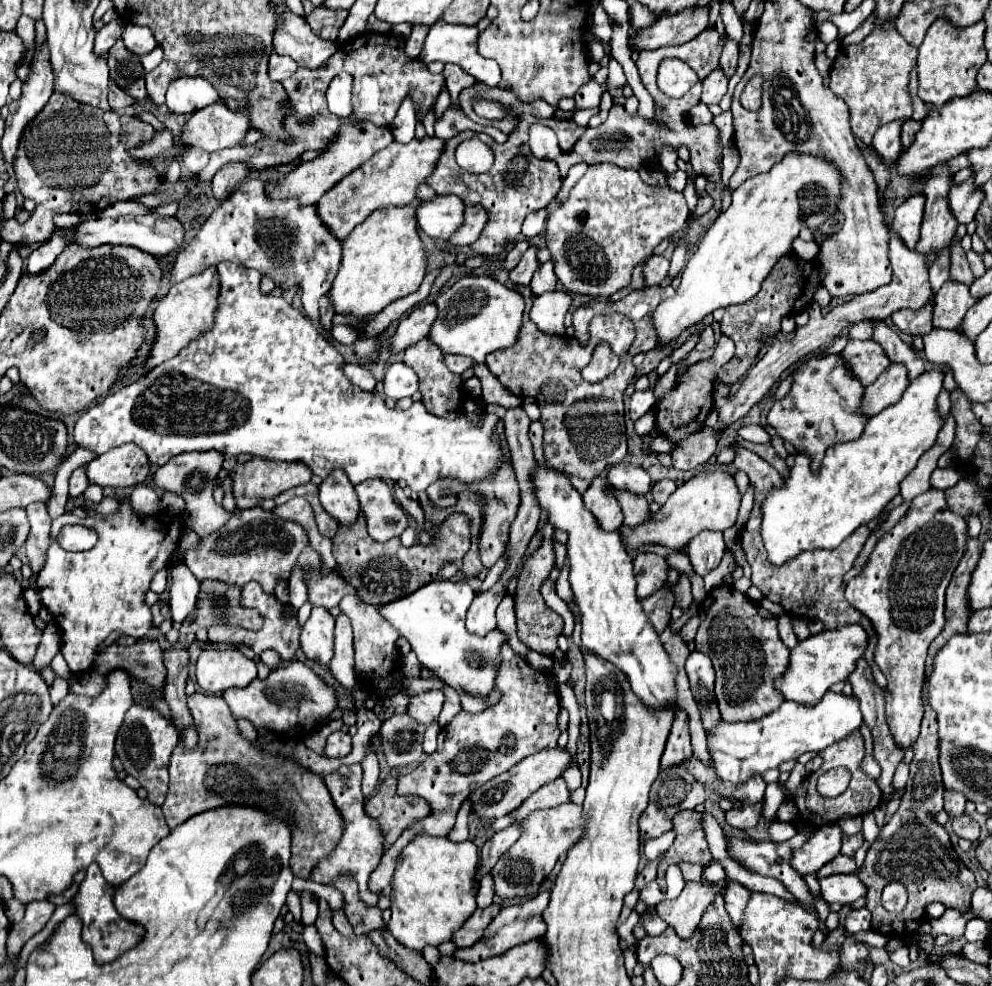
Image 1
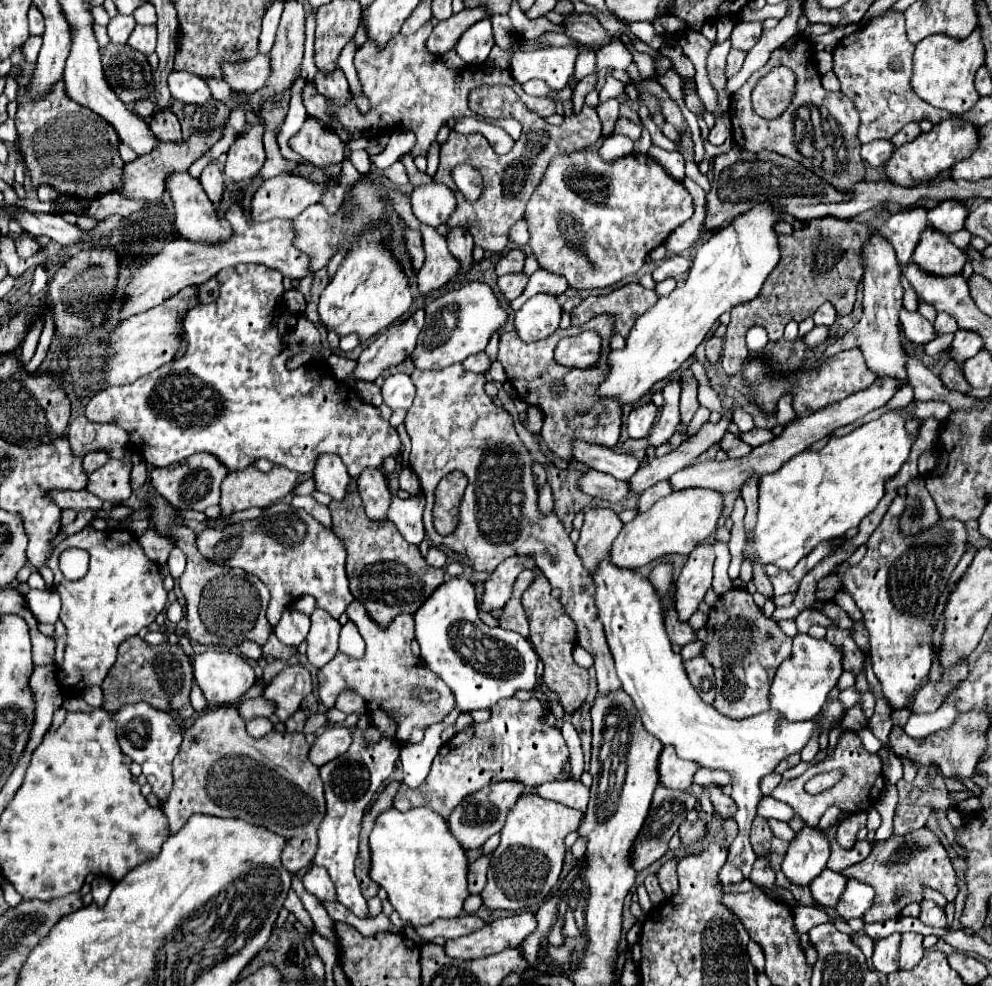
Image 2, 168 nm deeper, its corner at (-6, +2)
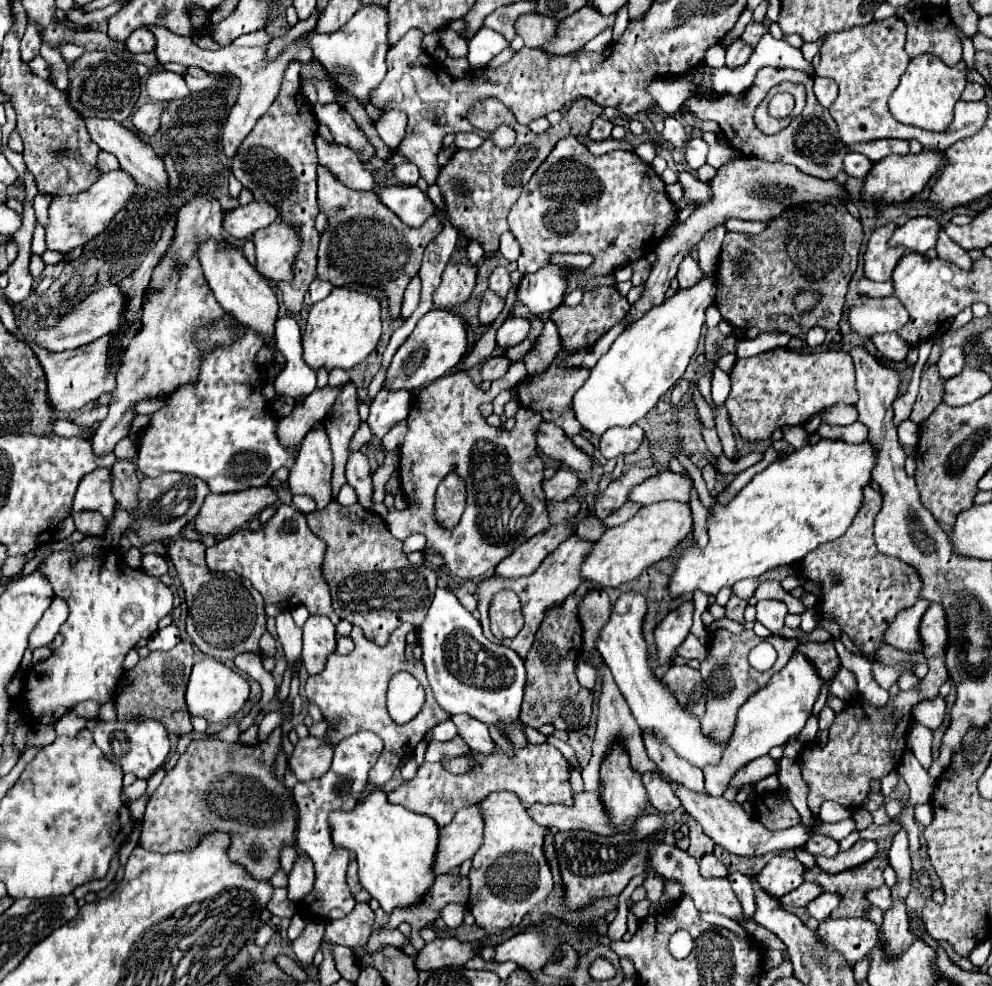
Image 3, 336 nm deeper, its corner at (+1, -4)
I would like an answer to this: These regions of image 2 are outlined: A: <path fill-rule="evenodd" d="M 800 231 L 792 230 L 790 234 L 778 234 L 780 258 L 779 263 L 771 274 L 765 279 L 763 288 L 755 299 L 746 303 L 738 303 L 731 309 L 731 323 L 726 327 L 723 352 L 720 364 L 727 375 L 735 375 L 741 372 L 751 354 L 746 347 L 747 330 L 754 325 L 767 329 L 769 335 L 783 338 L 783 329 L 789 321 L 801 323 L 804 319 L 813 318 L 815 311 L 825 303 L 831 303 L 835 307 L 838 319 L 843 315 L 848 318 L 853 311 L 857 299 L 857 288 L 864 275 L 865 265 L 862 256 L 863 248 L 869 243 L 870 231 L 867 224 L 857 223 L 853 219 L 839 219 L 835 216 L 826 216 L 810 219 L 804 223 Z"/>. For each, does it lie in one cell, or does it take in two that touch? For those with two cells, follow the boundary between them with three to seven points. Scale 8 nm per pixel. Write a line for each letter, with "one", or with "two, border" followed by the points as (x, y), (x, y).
A: one

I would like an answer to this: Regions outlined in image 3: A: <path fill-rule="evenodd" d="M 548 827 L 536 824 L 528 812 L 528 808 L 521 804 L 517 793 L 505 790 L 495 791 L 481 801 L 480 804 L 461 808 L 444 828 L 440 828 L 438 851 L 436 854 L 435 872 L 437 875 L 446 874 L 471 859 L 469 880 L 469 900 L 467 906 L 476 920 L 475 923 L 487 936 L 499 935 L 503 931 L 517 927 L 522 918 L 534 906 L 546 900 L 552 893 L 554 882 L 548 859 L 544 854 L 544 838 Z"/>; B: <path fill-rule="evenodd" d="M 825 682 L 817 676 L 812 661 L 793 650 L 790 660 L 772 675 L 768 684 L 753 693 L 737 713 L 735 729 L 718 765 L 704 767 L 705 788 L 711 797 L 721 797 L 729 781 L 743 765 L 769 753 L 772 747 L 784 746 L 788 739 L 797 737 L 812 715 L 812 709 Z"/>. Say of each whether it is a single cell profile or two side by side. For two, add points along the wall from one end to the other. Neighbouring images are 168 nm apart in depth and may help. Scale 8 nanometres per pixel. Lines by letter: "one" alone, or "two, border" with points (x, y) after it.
A: two, border (479, 804), (484, 822), (483, 838), (481, 845), (471, 859)
B: one

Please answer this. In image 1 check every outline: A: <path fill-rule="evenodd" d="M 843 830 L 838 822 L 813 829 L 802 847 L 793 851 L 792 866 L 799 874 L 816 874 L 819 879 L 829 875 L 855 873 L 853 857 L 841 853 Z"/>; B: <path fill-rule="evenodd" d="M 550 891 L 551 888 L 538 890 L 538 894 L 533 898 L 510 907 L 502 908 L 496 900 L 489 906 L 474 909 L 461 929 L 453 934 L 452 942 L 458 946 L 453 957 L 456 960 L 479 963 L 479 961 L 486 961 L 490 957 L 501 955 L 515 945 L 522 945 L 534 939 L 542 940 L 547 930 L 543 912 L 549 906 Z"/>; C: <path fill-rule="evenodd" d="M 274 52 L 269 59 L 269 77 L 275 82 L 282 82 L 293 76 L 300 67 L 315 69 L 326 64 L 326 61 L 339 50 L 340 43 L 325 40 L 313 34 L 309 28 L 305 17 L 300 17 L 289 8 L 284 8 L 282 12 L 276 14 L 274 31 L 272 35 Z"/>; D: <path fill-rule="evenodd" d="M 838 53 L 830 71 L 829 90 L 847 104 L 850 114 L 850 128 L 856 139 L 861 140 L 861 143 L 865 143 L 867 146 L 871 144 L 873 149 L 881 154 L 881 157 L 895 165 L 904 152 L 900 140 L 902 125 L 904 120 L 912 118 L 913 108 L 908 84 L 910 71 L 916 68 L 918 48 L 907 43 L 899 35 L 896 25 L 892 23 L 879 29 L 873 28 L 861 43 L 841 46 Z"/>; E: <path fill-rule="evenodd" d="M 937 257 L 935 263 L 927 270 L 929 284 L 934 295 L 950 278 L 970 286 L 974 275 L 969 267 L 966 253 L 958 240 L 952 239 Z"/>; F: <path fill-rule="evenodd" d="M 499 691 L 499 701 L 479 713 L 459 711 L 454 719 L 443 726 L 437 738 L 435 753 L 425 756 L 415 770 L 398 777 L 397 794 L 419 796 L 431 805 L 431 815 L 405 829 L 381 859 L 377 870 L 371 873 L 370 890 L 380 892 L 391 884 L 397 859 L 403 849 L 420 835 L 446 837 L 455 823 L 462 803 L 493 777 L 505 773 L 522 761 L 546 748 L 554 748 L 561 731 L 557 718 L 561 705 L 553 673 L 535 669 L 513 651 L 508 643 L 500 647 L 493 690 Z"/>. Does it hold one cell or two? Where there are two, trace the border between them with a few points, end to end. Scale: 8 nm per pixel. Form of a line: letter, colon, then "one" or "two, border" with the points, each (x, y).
A: two, border (842, 854), (825, 863), (816, 874)
B: two, border (502, 908), (489, 922), (483, 935), (475, 944), (458, 948)
C: two, border (274, 51), (276, 54), (290, 56), (300, 66)
D: two, border (903, 120), (895, 119), (885, 122), (874, 133), (871, 143)
E: two, border (946, 247), (950, 263), (948, 272), (951, 277)
F: one

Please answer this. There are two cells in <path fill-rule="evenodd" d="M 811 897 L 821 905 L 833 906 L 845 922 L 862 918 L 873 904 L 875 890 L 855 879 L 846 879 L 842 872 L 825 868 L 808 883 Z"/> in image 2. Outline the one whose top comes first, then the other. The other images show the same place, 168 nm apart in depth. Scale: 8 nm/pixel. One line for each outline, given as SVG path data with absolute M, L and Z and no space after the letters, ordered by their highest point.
M825 868L822 874L812 879L811 883L808 883L811 897L817 903L821 903L821 905L833 906L839 901L839 896L843 893L847 880L842 872L831 871L831 869Z
M855 879L847 880L844 891L839 896L839 901L833 905L837 915L843 917L845 922L854 918L862 918L873 904L875 890L867 884Z

